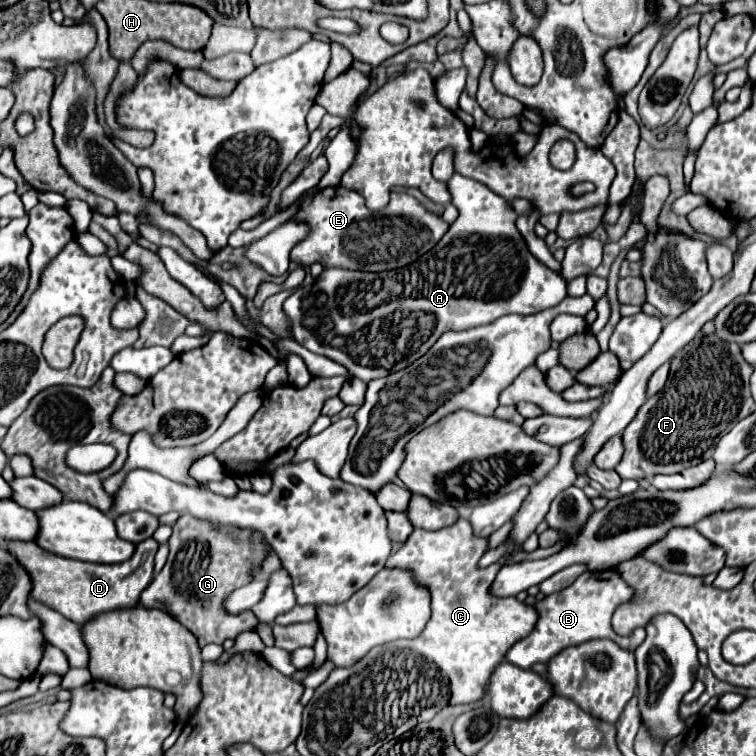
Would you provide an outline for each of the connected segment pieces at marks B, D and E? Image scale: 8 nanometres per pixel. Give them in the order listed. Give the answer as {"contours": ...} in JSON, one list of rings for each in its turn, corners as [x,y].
{"contours":[[[[609,569],[603,574],[584,572],[571,586],[548,595],[543,602],[537,602],[537,612],[541,612],[539,624],[535,624],[533,632],[507,652],[507,660],[519,668],[531,668],[537,662],[547,664],[553,656],[563,652],[563,648],[583,644],[593,638],[609,638],[609,640],[615,640],[621,648],[635,650],[646,637],[645,629],[639,627],[629,636],[619,636],[611,626],[611,616],[615,608],[627,602],[631,596],[633,596],[633,588],[629,588],[623,582],[623,578],[616,570]]],[[[155,538],[143,540],[141,544],[137,544],[135,556],[131,560],[123,564],[113,564],[113,566],[109,564],[99,566],[91,562],[79,562],[79,560],[55,556],[39,548],[37,542],[31,542],[31,544],[11,544],[9,542],[7,548],[21,560],[27,572],[31,572],[31,578],[33,578],[31,596],[37,602],[49,606],[51,610],[63,614],[67,620],[83,626],[99,614],[139,606],[141,592],[153,580],[153,560],[155,560],[159,542]]],[[[343,186],[317,190],[313,198],[303,202],[295,220],[311,224],[311,236],[291,250],[293,262],[305,266],[321,262],[323,266],[343,266],[365,272],[383,272],[407,266],[429,252],[449,230],[447,222],[427,212],[409,194],[391,194],[391,200],[383,210],[371,212],[367,210],[363,196]]]]}

